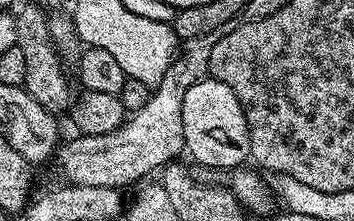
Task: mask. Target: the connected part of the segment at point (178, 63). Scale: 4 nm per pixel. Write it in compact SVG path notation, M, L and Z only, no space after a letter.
M230 21L217 31L209 31L209 35L201 35L197 39L186 42L181 52L172 61L171 65L161 75L161 83L157 83L151 89L151 97L141 107L141 111L130 114L124 120L123 125L117 131L111 131L109 135L76 136L76 141L60 144L57 150L57 162L59 169L67 176L66 180L73 185L85 187L123 185L134 186L142 182L151 172L162 170L164 165L172 164L175 157L185 149L185 127L181 123L181 107L185 103L185 91L193 87L193 83L204 80L208 76L207 64L209 63L209 51L229 31L235 29L236 22Z

